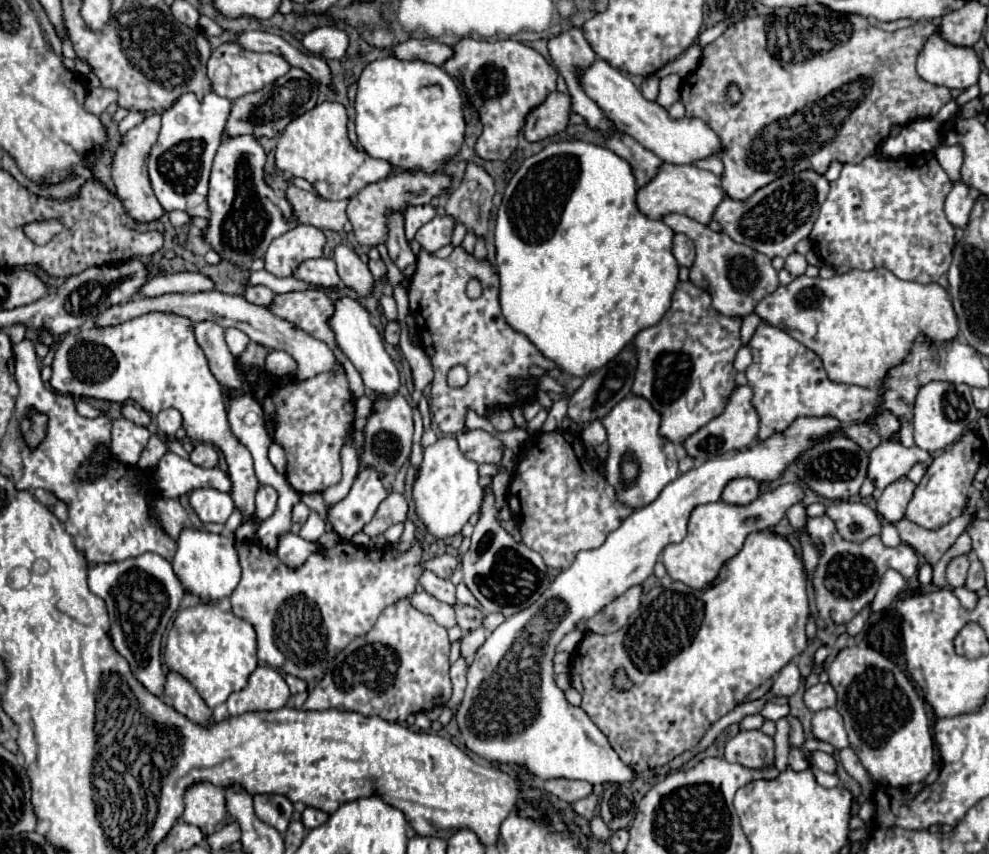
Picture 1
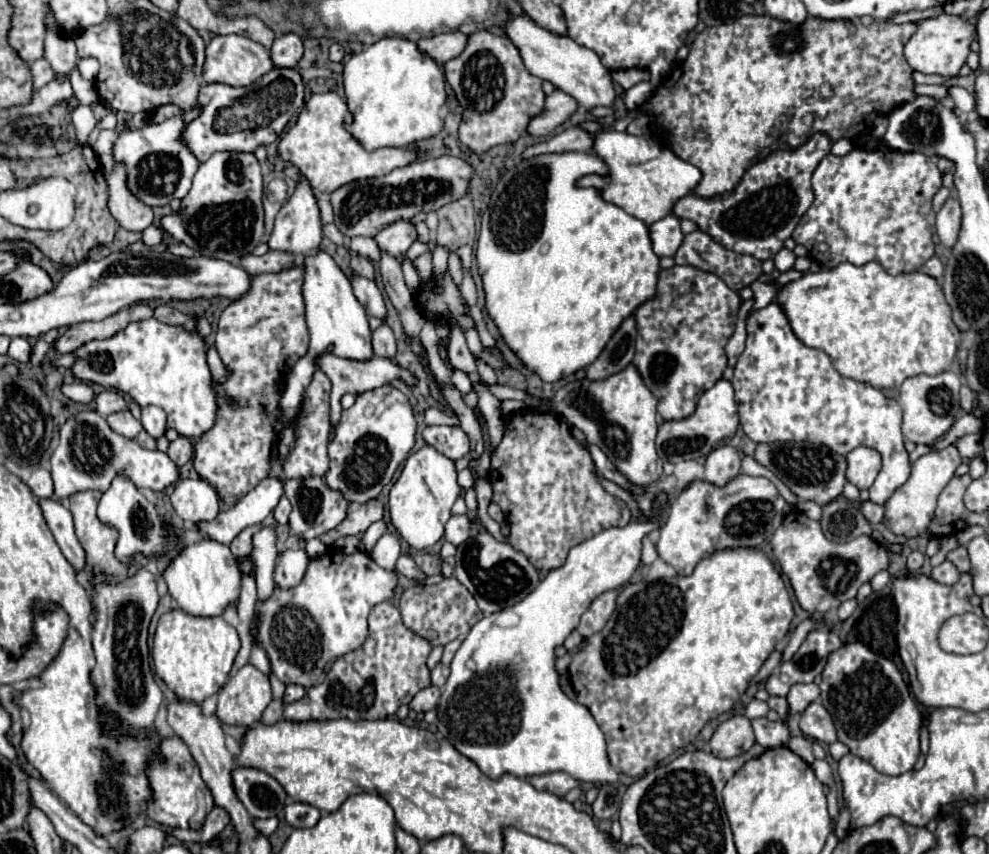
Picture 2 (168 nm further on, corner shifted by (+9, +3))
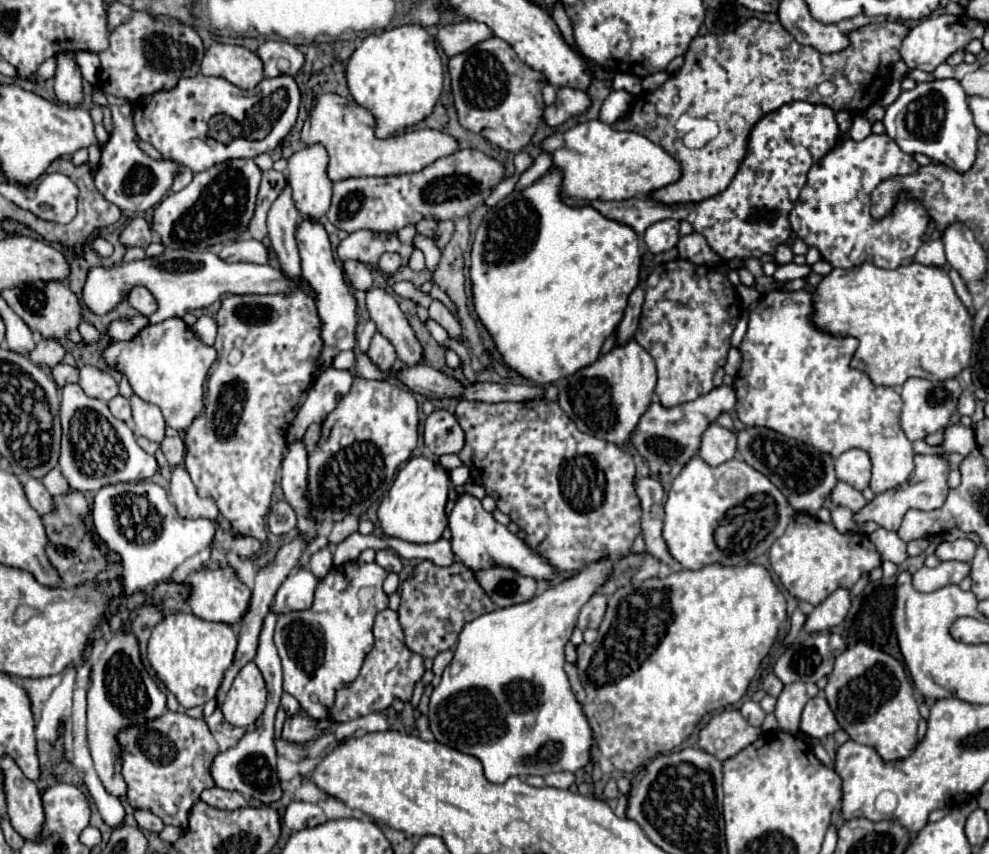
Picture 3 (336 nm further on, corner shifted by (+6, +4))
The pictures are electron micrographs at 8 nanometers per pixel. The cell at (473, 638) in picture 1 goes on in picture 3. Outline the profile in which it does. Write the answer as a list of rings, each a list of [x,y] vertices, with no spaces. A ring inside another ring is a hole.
[[[445,650],[445,652],[441,652],[441,654],[437,654],[437,656],[433,658],[433,674],[435,674],[437,678],[443,674],[445,666],[451,662],[451,658],[453,658],[453,650]]]

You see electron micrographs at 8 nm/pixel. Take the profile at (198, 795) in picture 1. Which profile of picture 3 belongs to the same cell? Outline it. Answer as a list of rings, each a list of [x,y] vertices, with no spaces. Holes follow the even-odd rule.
[[[165,712],[141,726],[127,726],[117,734],[117,742],[125,746],[119,760],[129,804],[133,808],[151,810],[163,824],[187,828],[187,812],[199,800],[201,790],[213,786],[209,764],[219,752],[205,720],[179,712]]]

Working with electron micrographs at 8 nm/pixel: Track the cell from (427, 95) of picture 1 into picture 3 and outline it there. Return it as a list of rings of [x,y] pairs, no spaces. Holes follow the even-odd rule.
[[[405,24],[381,34],[369,34],[347,62],[347,84],[355,102],[375,118],[377,138],[389,138],[431,114],[443,90],[443,64],[431,34],[417,24]]]

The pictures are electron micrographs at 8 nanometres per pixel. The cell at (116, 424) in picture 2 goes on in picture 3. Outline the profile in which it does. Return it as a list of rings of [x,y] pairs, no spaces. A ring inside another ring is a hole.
[[[117,394],[117,398],[109,400],[109,410],[113,412],[115,418],[131,424],[131,408],[129,408],[129,400],[121,394]]]

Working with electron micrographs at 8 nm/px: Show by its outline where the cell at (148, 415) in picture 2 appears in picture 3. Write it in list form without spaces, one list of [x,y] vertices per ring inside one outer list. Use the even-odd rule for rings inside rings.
[[[133,394],[131,410],[133,410],[135,436],[145,436],[155,442],[161,442],[165,438],[165,420],[161,410],[155,404],[149,404]]]

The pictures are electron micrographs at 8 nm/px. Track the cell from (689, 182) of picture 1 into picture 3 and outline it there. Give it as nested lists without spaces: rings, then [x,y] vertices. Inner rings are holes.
[[[601,120],[581,122],[563,132],[553,132],[541,142],[541,150],[551,154],[553,166],[561,170],[561,190],[571,198],[629,200],[673,184],[681,176],[679,164],[661,146],[637,132],[613,130]]]

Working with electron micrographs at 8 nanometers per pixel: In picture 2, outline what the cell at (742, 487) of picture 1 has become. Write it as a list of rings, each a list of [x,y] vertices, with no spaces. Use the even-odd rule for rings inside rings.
[[[730,445],[716,447],[708,455],[704,467],[706,467],[704,481],[714,483],[716,487],[724,487],[726,483],[730,483],[730,479],[736,479],[742,473],[740,471],[740,455]]]

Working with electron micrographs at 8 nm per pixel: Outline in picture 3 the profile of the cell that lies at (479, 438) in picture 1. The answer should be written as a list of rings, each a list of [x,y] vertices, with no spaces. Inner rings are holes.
[[[435,410],[425,422],[425,446],[435,454],[459,454],[463,448],[463,430],[453,414]]]

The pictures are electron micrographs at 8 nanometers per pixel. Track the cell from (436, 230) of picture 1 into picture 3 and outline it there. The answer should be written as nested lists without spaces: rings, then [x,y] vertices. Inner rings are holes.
[[[357,230],[357,232],[349,234],[345,240],[341,240],[335,250],[335,254],[341,262],[359,260],[359,262],[365,262],[371,266],[375,266],[379,256],[385,252],[397,252],[401,256],[401,262],[407,264],[409,256],[413,252],[413,246],[401,244],[397,236],[377,234],[371,230]]]

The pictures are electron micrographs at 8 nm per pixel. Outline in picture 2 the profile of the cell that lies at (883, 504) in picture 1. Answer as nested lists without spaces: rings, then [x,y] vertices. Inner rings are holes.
[[[774,301],[764,309],[754,309],[748,317],[746,329],[748,329],[746,349],[734,367],[734,379],[732,379],[732,387],[736,387],[740,427],[744,429],[744,433],[756,443],[774,443],[774,441],[822,443],[842,455],[860,447],[862,443],[866,447],[880,451],[882,469],[874,485],[870,487],[870,501],[884,505],[886,499],[890,499],[890,495],[902,483],[906,483],[910,475],[908,451],[904,449],[904,437],[902,437],[902,409],[898,401],[888,399],[884,391],[870,387],[868,383],[860,383],[838,375],[838,371],[832,367],[830,357],[824,351],[806,347],[800,339],[796,339],[786,315]]]

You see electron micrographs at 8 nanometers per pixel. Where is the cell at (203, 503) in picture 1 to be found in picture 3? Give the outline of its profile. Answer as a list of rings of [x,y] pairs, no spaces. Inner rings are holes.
[[[177,466],[171,476],[169,496],[183,518],[209,518],[217,520],[219,510],[211,498],[199,498],[197,490],[183,466]]]

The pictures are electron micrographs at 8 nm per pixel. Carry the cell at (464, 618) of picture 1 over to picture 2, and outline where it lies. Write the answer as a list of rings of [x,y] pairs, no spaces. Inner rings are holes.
[[[454,577],[444,579],[438,585],[416,585],[404,591],[400,597],[400,611],[406,627],[426,637],[432,645],[446,645],[456,637],[466,637],[470,627],[484,617],[470,591],[466,591]]]

